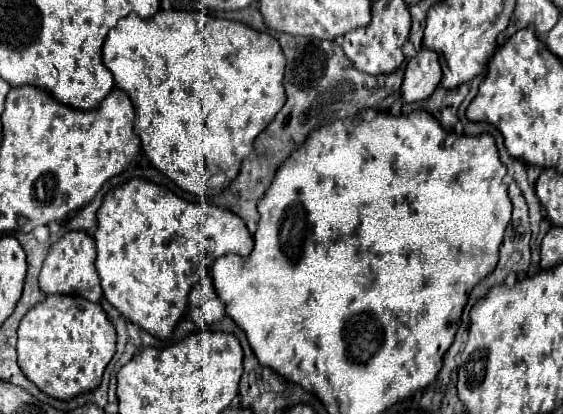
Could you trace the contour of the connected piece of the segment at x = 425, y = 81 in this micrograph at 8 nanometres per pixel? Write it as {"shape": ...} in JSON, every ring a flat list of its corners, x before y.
{"shape":[[422,48,416,58,408,60,402,82,402,98,406,102,420,102,428,98,440,84,440,78,442,78,442,70,440,70,438,54,434,50]]}

